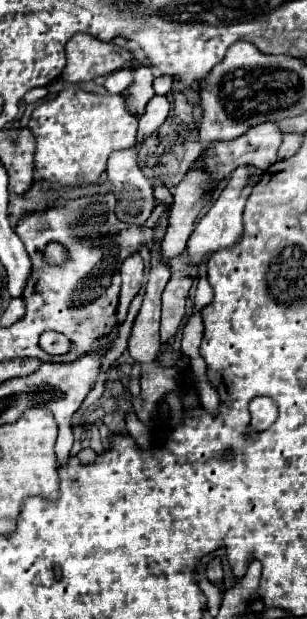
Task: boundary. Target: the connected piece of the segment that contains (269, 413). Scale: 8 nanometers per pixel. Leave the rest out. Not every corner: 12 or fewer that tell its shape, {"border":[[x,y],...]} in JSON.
{"border":[[267,396],[249,404],[255,430],[267,430],[277,420],[277,406]]}

